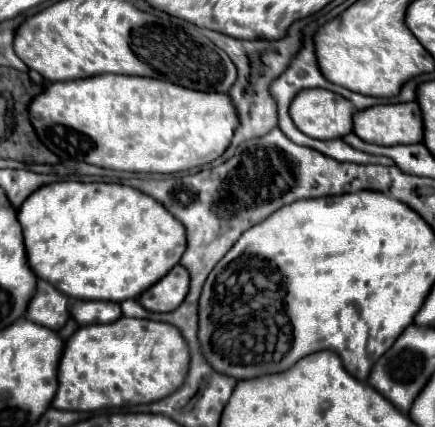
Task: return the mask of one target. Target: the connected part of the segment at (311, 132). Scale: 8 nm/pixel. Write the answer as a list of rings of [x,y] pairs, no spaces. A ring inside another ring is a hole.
[[[302,89],[294,103],[290,103],[290,117],[294,117],[294,123],[302,133],[314,139],[340,139],[352,133],[352,113],[354,107],[348,99],[326,89]]]

